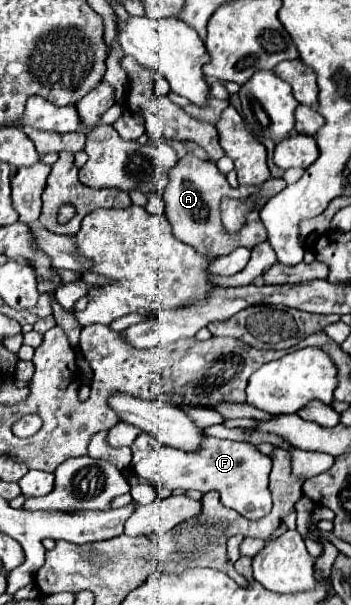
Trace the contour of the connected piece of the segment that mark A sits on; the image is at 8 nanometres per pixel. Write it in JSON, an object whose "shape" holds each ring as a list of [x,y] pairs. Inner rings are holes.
{"shape":[[[183,156],[177,166],[173,166],[173,170],[169,170],[169,186],[165,188],[165,208],[167,208],[167,218],[173,226],[173,234],[195,246],[199,252],[207,252],[209,256],[217,258],[223,254],[231,254],[235,248],[245,246],[245,248],[253,248],[259,242],[267,240],[267,230],[263,226],[263,222],[259,220],[259,208],[275,194],[279,194],[285,188],[285,180],[281,178],[273,178],[267,180],[263,186],[239,186],[239,188],[231,188],[225,174],[221,174],[217,170],[217,166],[209,160],[197,160],[191,156]],[[251,194],[257,194],[257,208],[253,210],[253,214],[247,216],[247,224],[243,230],[239,230],[237,234],[227,234],[225,228],[221,226],[221,218],[219,218],[219,204],[221,198],[229,196],[229,198],[247,198]]]}

